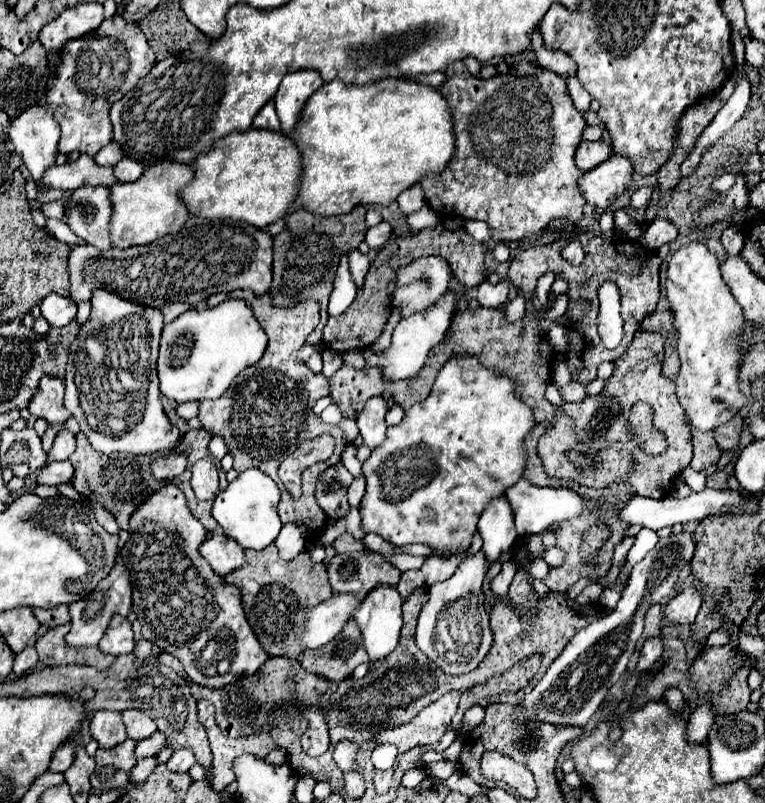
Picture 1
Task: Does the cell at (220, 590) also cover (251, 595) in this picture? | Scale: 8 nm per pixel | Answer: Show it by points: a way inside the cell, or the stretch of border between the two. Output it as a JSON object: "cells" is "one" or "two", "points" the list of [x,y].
{"cells":"two","points":[[224,578],[229,584],[235,585],[240,589],[242,605],[248,623],[252,626],[258,641],[261,641],[264,651],[269,656]]}

